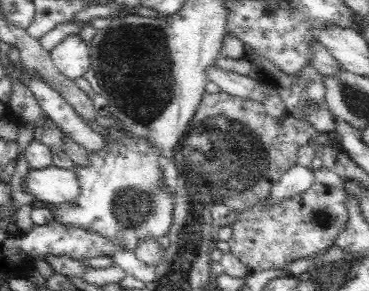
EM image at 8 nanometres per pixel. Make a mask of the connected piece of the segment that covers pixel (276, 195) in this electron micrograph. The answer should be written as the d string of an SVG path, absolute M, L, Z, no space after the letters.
M297 164L282 175L280 182L273 187L270 196L264 201L267 205L274 205L274 203L288 199L288 197L303 195L314 182L314 171Z

